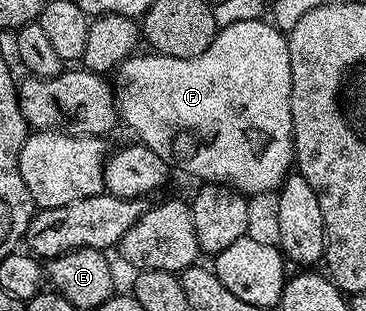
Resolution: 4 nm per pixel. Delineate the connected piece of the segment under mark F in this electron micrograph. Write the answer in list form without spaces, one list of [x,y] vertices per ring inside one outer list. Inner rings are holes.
[[[242,20],[232,24],[224,24],[218,29],[205,54],[197,54],[197,58],[169,58],[158,54],[136,54],[124,60],[113,73],[115,104],[119,108],[119,118],[124,125],[128,124],[136,132],[138,143],[149,146],[153,154],[161,154],[163,161],[172,169],[181,168],[191,176],[196,176],[199,182],[226,184],[236,192],[243,193],[248,198],[259,196],[262,192],[274,193],[282,188],[293,168],[295,159],[295,139],[293,138],[293,114],[291,113],[291,67],[289,66],[289,46],[287,36],[275,25],[262,20]]]

